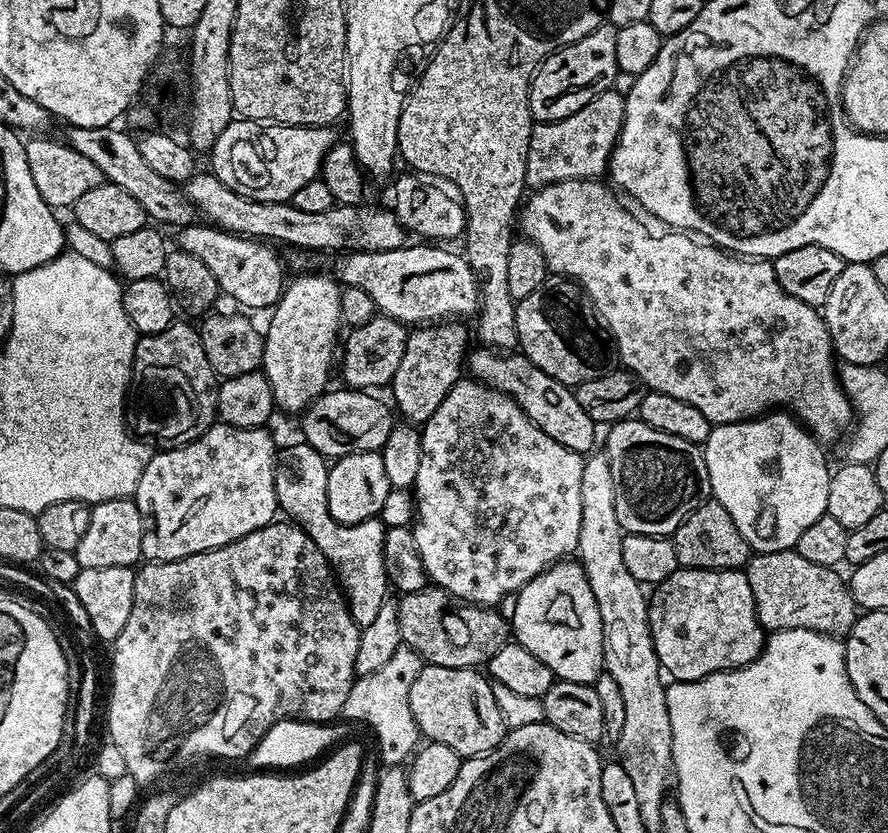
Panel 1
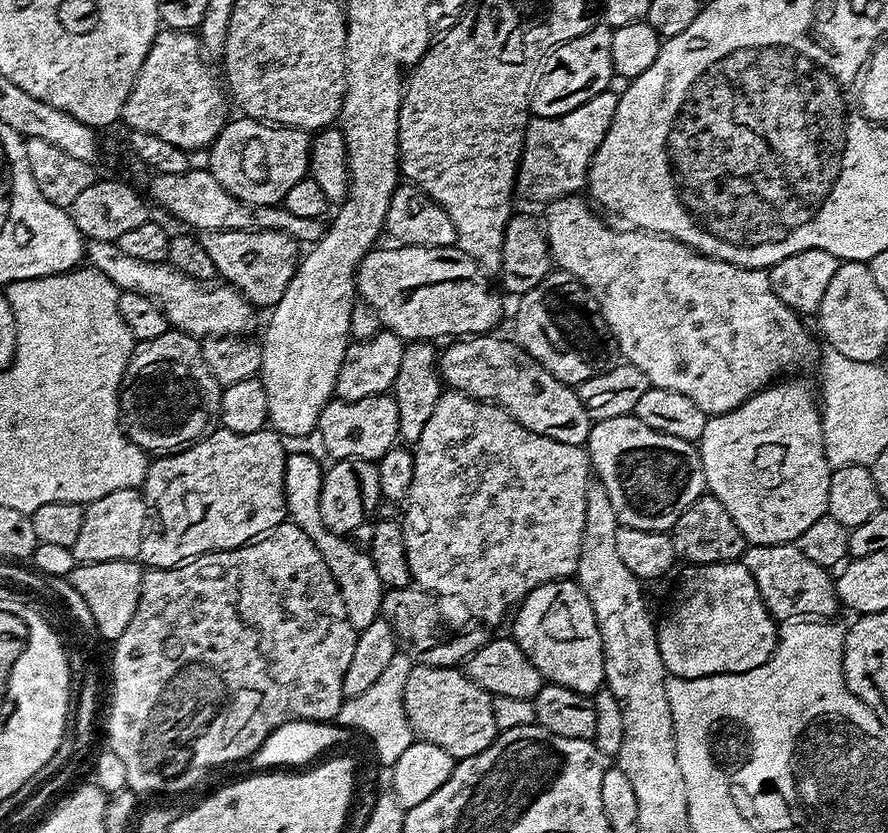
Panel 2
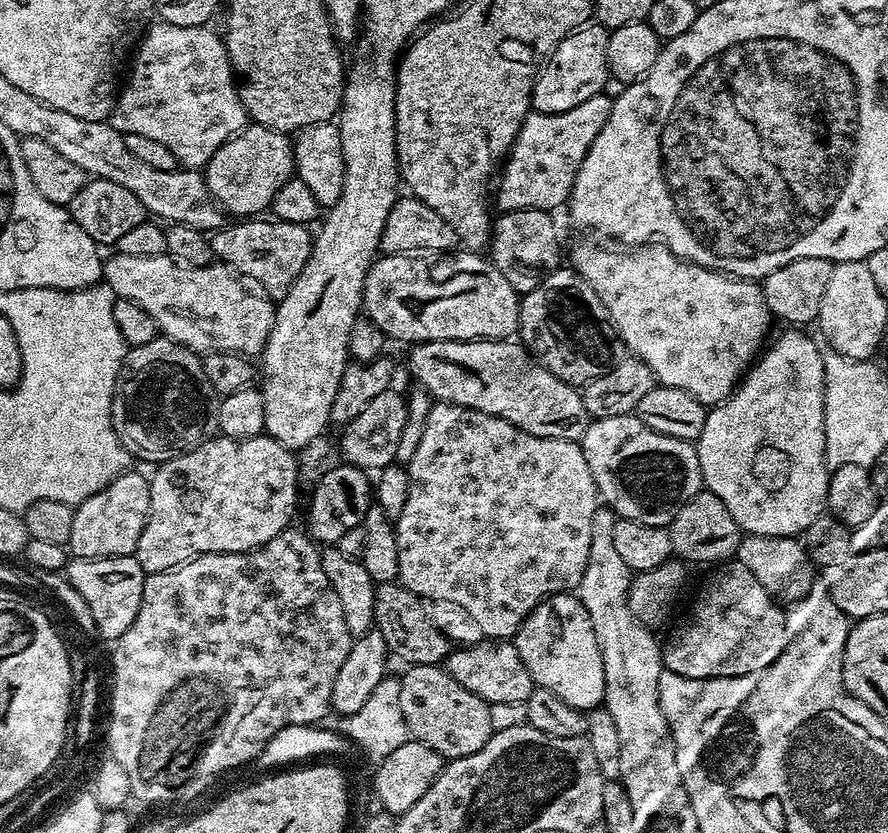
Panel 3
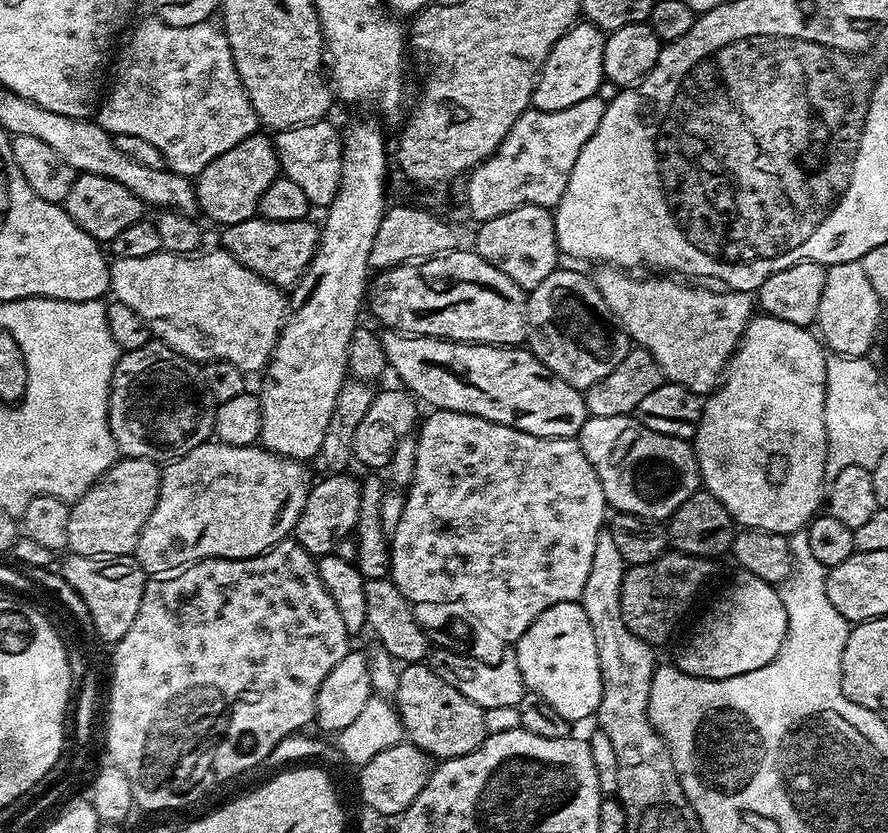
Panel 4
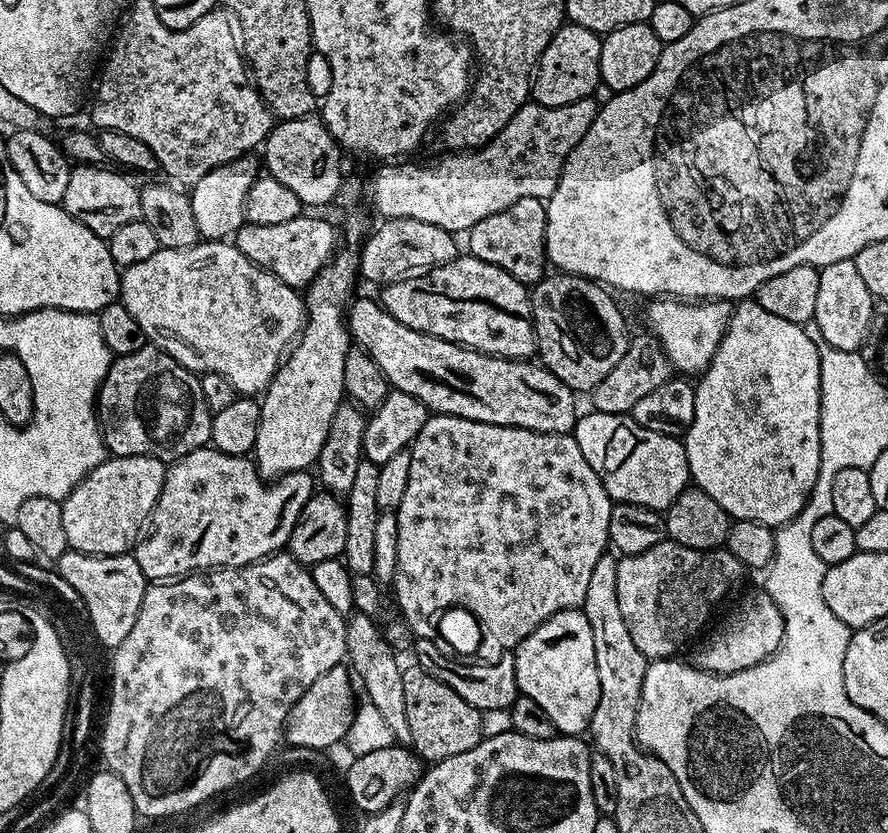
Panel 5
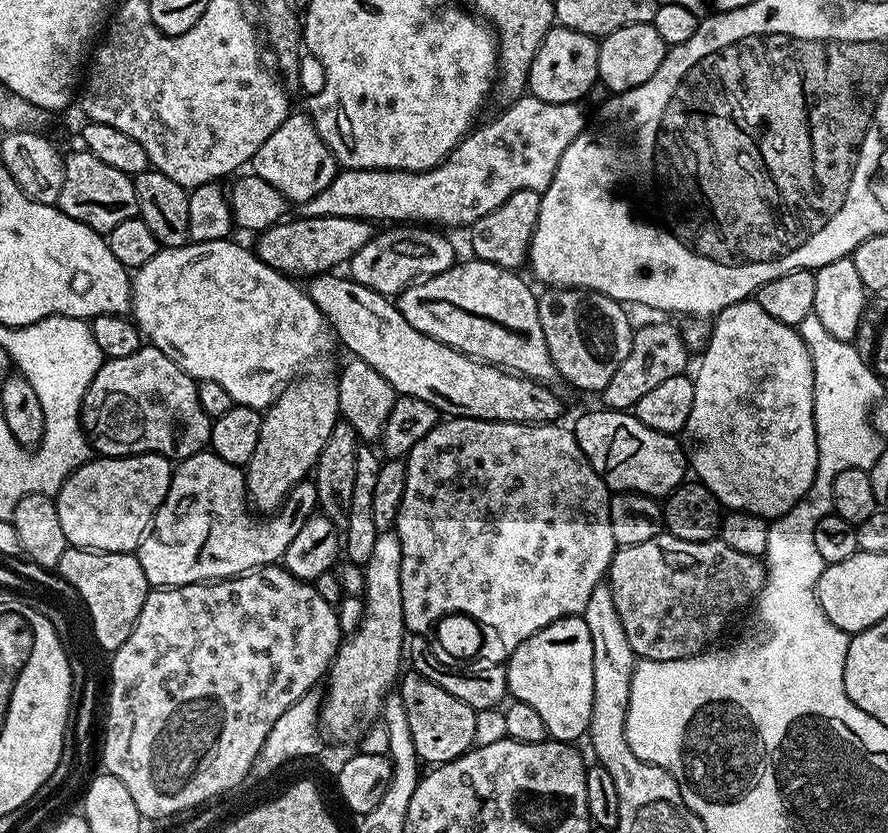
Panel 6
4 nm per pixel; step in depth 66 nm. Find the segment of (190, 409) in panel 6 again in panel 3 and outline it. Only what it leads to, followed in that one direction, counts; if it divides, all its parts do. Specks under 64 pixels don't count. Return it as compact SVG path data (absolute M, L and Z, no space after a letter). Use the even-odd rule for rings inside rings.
M160 334L154 342L146 342L146 346L134 346L125 351L112 395L112 425L125 445L137 444L148 452L163 454L189 452L219 433L220 402L221 397L216 395L214 386L210 386L210 378L206 378L203 359L192 349Z

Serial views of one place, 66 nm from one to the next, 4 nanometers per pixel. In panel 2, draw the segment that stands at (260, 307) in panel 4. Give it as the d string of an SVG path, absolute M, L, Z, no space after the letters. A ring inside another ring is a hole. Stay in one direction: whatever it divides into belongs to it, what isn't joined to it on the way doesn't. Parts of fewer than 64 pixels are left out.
M88 240L86 260L91 267L106 274L121 290L134 290L146 294L166 314L169 325L175 331L185 332L197 338L206 336L242 336L251 333L254 306L235 288L223 283L208 283L190 278L179 272L171 264L138 262L123 253L119 246L110 240Z

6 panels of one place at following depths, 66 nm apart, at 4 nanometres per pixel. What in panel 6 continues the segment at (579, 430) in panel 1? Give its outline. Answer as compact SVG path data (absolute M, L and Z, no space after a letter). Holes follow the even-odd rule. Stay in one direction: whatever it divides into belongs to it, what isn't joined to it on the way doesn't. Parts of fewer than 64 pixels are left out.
M321 272L320 275L311 277L306 284L308 296L314 302L314 306L318 306L318 310L324 316L329 329L334 333L335 339L337 336L344 343L344 348L348 351L348 354L362 358L362 362L370 362L370 366L374 366L374 370L378 370L378 374L382 374L382 378L386 378L386 382L390 382L390 386L394 386L399 395L422 398L422 402L430 402L430 406L434 406L437 413L447 414L452 418L469 416L475 420L509 420L511 424L550 424L561 419L559 417L560 400L548 389L551 387L547 383L539 380L530 380L527 376L517 376L515 372L506 372L503 368L495 368L493 364L486 364L483 360L475 360L474 357L468 356L465 352L459 352L456 348L446 346L442 342L438 342L434 338L430 338L418 330L414 330L414 326L410 326L410 322L406 322L406 318L402 318L399 307L389 297L370 290L370 286L362 286L356 280L351 278L343 280L342 277L336 275L340 274Z

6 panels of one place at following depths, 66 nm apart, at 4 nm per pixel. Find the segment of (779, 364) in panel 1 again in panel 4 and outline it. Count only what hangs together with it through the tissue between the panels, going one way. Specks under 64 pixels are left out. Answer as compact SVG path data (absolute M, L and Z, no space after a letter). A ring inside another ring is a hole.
M600 266L597 267L597 272L594 272L594 279L596 281L596 289L598 294L602 294L602 298L606 302L606 306L612 312L613 316L616 317L616 323L623 328L624 333L627 334L629 341L633 345L650 350L650 354L658 362L658 366L664 371L665 377L673 384L681 384L686 386L692 392L696 393L697 396L704 398L709 394L716 391L724 374L724 369L728 366L728 360L736 353L736 345L739 344L742 334L744 333L744 327L748 325L749 320L754 315L754 300L751 295L747 292L734 292L731 290L719 290L715 292L712 288L695 288L695 283L692 282L681 282L676 278L665 278L660 274L648 274L652 276L636 276L640 274L633 274L631 271L617 268L615 266Z

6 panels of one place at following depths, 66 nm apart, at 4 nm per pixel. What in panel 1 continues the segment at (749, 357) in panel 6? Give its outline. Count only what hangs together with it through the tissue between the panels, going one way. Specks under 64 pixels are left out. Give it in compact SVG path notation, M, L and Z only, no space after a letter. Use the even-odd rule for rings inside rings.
M769 410L750 420L717 424L704 439L702 451L710 474L711 495L726 506L726 514L734 518L734 526L742 530L742 538L746 538L753 553L795 549L798 538L827 513L830 467L820 448L821 441L787 410Z

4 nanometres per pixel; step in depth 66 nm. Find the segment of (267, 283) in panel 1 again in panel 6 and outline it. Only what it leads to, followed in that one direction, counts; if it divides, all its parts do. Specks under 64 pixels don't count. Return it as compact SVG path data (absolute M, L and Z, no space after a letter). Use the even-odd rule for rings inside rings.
M300 216L296 220L285 219L259 233L255 237L254 251L266 266L283 272L289 278L311 278L321 272L332 272L339 264L347 265L352 255L374 235L374 228L367 220L350 218L314 218Z

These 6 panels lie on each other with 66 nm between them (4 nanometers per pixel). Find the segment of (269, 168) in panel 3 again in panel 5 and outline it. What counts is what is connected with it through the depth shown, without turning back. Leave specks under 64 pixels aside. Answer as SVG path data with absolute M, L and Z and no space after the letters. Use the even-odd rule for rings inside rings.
M245 154L226 162L210 170L210 174L198 178L198 182L191 185L194 222L198 222L198 230L204 240L228 240L235 237L236 231L245 224L244 207L247 205L247 195L262 172L257 157L256 160L254 157L255 155Z

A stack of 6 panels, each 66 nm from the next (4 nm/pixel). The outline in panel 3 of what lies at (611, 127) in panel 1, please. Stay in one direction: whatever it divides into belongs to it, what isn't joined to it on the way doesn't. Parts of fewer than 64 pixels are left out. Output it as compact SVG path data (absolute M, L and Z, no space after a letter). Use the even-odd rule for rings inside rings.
M601 94L586 98L586 102L578 102L574 110L558 114L529 111L503 161L502 171L494 188L495 207L497 204L500 212L527 208L543 212L563 209L572 195L574 178L590 146L594 146L594 138L598 138L602 126L606 126L606 118L610 118L612 101L611 95Z

